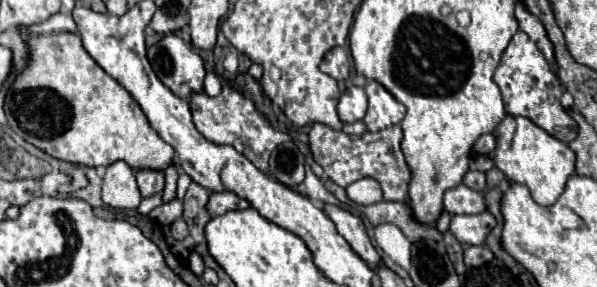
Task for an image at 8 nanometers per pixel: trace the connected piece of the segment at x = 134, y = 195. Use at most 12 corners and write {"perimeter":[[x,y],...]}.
{"perimeter":[[128,163],[106,167],[102,201],[136,209],[144,197]]}

